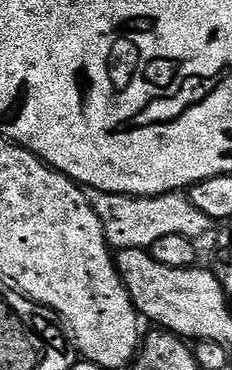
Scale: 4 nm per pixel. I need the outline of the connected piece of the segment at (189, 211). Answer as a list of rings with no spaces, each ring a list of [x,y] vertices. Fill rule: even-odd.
[[[100,189],[86,191],[88,205],[100,217],[100,225],[104,227],[104,237],[110,242],[115,252],[128,249],[149,249],[160,241],[160,237],[188,237],[196,239],[212,230],[212,220],[207,213],[190,200],[189,194],[181,191],[173,191],[167,195],[113,195],[104,193]]]

